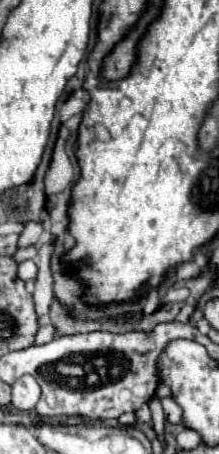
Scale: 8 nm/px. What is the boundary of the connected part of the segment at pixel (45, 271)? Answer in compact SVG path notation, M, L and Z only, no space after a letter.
M46 243L38 249L36 255L36 265L38 265L38 277L36 277L36 289L34 289L34 307L38 319L50 313L50 305L54 301L52 295L52 275L50 275L50 253L52 253L52 243Z

